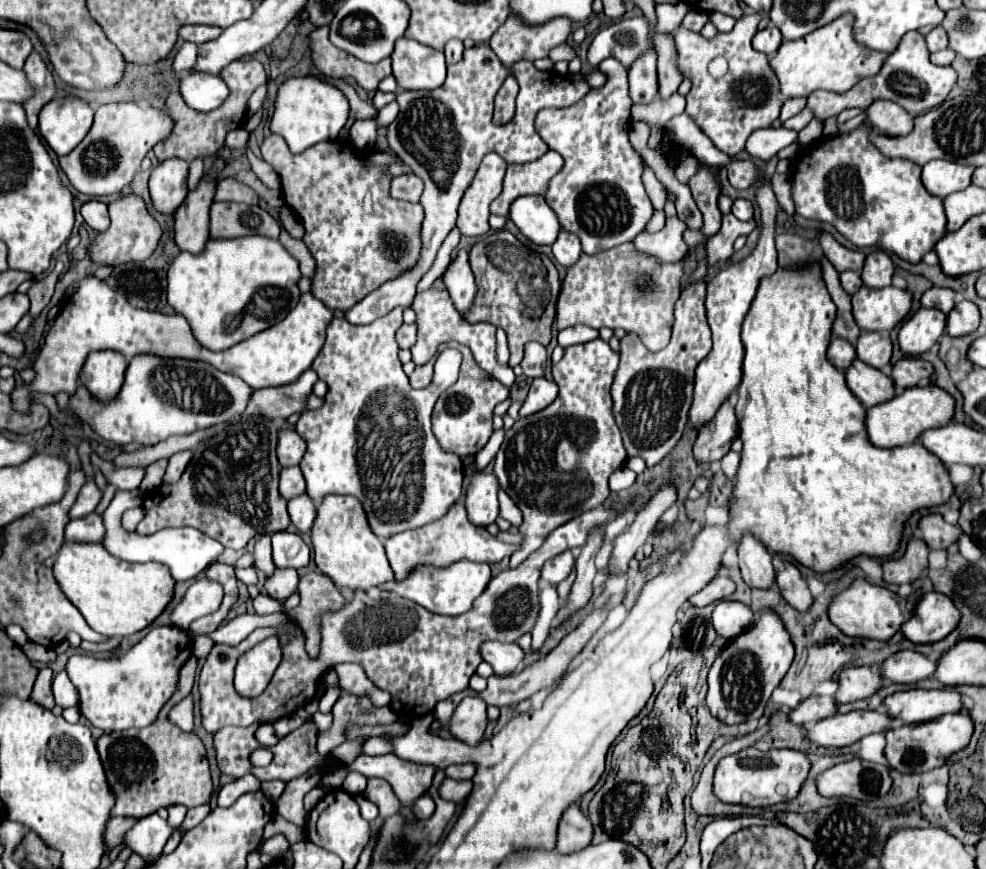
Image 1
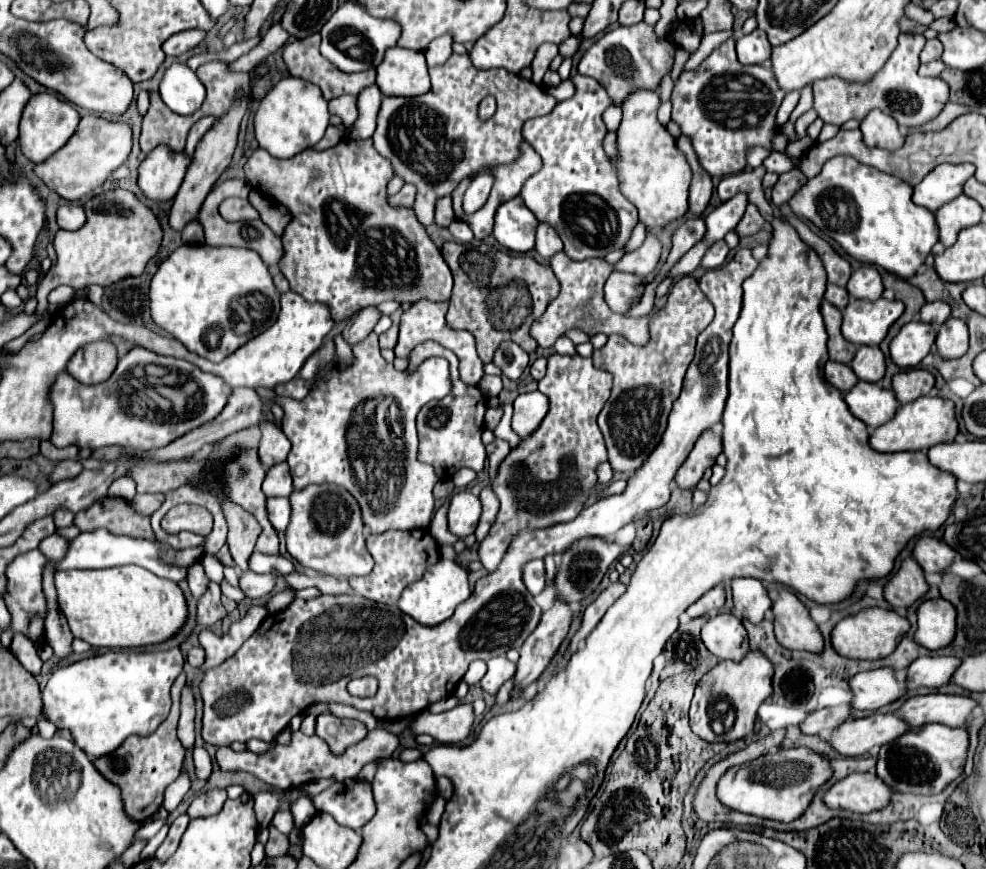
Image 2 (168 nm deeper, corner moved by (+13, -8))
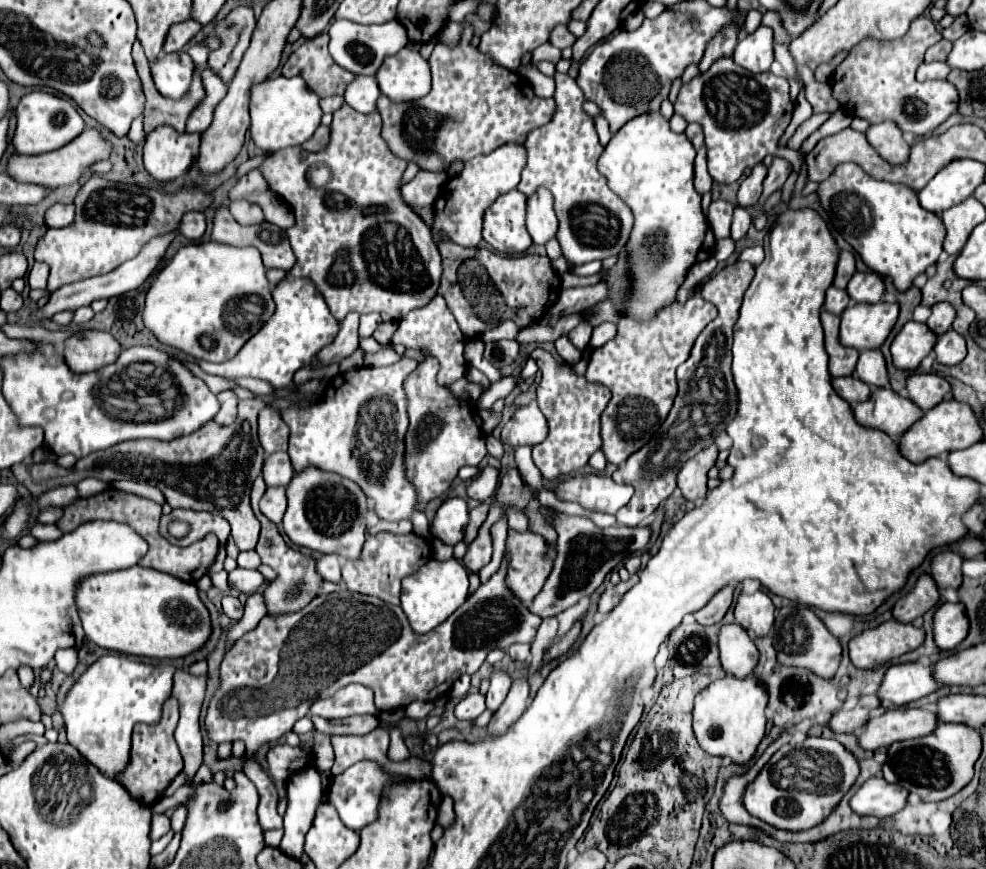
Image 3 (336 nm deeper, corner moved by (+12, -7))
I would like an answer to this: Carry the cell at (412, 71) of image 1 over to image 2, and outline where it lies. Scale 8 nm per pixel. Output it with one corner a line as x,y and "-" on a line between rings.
391,47
377,67
377,87
383,95
417,97
429,91
429,71
421,51

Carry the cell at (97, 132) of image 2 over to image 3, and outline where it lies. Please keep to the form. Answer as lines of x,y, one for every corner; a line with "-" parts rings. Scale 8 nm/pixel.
84,128
84,132
78,138
74,138
70,144
62,146
60,150
54,150
48,154
38,154
38,156
12,154
8,158
6,172
8,172
8,176
14,176
14,180
18,180
18,182
32,182
32,184
40,184
46,188
60,188
60,186
68,186
68,184
80,180
82,170
90,168
98,160
108,160
108,156
110,156
110,144
98,134
96,128

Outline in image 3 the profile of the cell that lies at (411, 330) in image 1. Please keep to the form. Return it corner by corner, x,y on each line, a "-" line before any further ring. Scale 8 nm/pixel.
382,322
382,324
376,328
376,332
374,332
372,336
374,336
374,340
376,340
378,344
384,346
384,344
392,338
392,334
394,334
396,328
398,328
396,322

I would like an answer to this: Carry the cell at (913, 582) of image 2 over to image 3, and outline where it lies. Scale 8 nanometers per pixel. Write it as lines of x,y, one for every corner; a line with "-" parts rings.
924,574
918,578
914,590
894,604
892,614
898,622
912,622
914,618
924,616
932,606
936,606
938,600
940,600
940,594
934,578

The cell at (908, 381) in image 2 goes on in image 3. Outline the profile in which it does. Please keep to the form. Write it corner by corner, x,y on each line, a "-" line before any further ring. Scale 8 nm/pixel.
912,374
906,382
906,388
910,392
910,400
924,412
940,404
952,392
948,380
938,374

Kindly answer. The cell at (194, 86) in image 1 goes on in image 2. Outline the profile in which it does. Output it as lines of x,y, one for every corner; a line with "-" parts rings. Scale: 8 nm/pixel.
173,63
161,81
159,87
163,103
177,115
193,115
205,101
205,87
183,63

